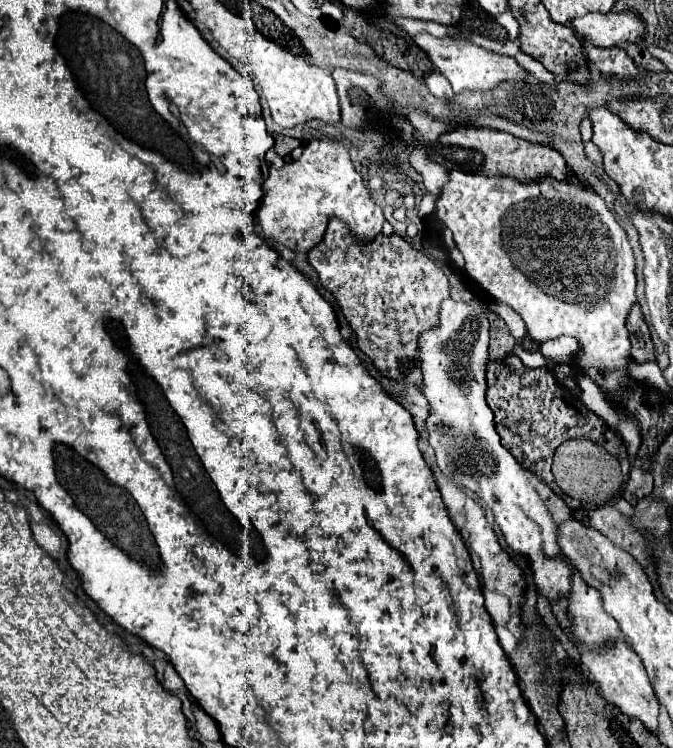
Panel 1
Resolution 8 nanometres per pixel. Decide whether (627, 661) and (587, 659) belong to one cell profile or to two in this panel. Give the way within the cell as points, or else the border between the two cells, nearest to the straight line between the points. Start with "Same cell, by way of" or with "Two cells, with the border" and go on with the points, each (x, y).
Same cell, by way of (607, 664)

